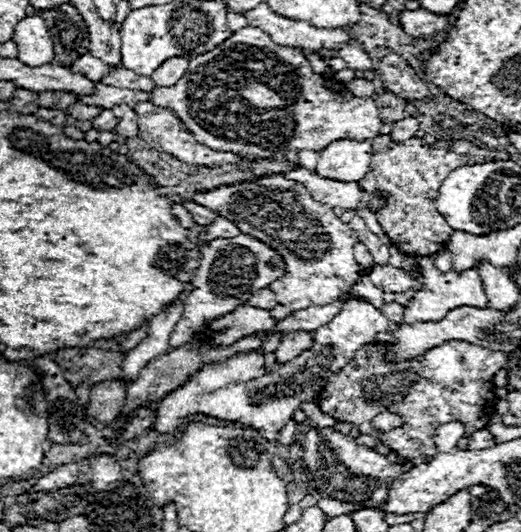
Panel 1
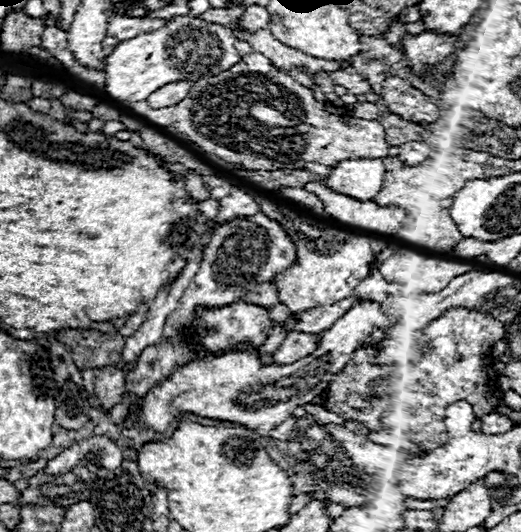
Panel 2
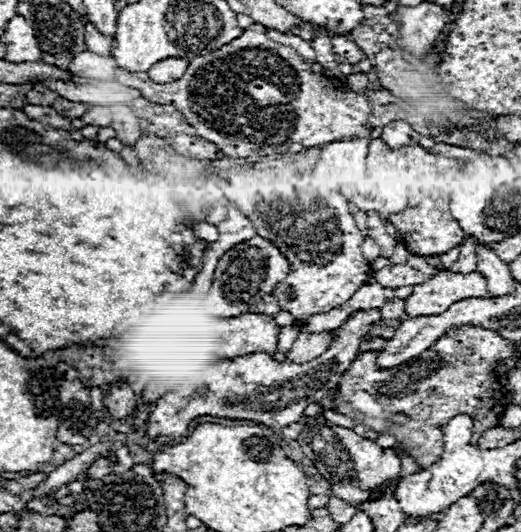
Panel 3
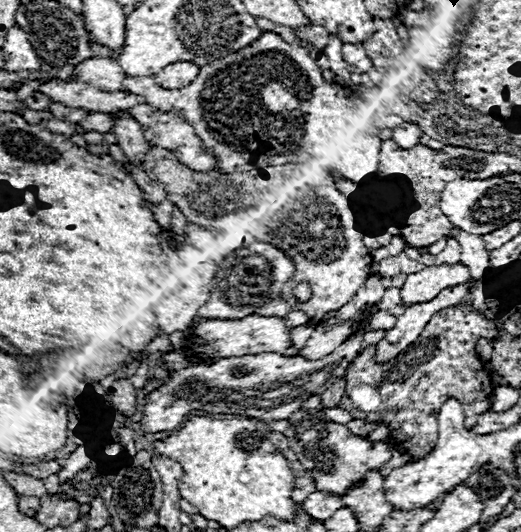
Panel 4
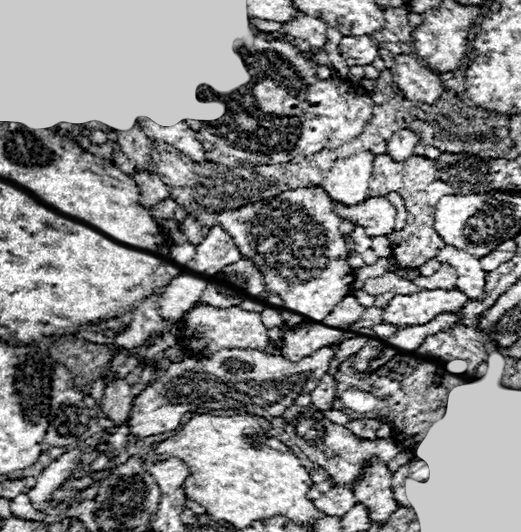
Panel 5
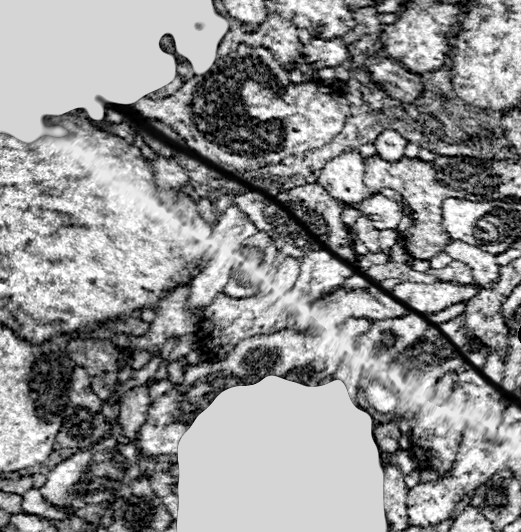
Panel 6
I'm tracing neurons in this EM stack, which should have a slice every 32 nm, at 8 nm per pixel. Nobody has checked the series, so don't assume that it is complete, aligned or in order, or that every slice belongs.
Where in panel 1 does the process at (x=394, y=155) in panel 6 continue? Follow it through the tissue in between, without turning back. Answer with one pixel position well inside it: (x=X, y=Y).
(x=404, y=130)

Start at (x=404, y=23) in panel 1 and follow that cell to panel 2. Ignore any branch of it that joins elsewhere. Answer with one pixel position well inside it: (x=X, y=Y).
(x=426, y=52)

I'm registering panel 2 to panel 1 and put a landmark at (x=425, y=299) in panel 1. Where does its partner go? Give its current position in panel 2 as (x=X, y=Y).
(x=433, y=267)

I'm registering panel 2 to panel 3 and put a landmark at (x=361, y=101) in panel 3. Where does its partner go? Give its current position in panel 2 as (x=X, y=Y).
(x=372, y=126)

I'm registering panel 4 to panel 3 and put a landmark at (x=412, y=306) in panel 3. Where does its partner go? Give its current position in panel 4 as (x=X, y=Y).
(x=407, y=295)

